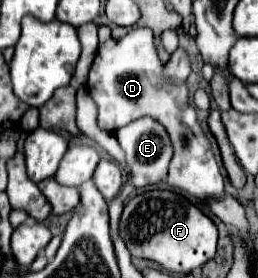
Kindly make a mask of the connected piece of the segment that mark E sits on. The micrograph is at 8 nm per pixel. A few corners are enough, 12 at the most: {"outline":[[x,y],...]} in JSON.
{"outline":[[150,117],[118,129],[134,187],[166,177],[172,145]]}

